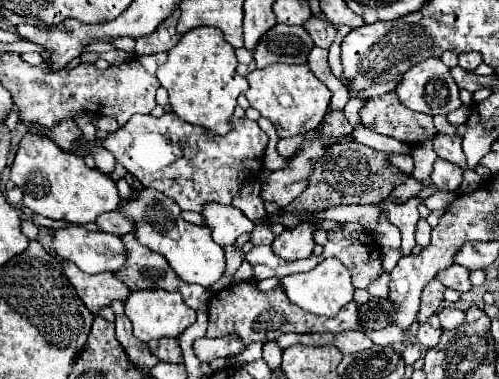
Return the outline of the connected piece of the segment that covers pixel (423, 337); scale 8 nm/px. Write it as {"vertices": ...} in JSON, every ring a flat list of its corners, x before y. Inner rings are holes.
{"vertices":[[420,325,420,329,418,329,418,333,416,333,416,337,418,337,418,341,426,347,426,349,430,349,430,347,436,347,438,345,438,341,440,341,440,329,434,329,434,327,430,327,430,325]]}

